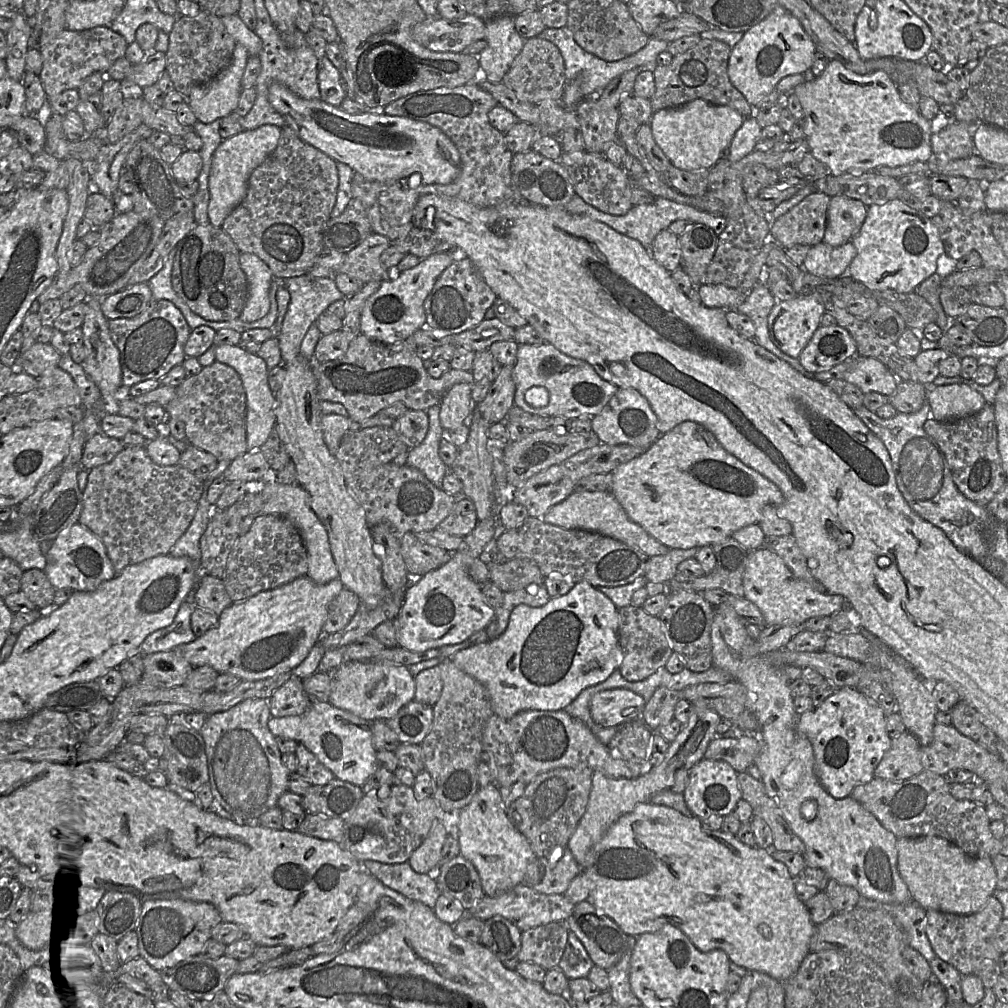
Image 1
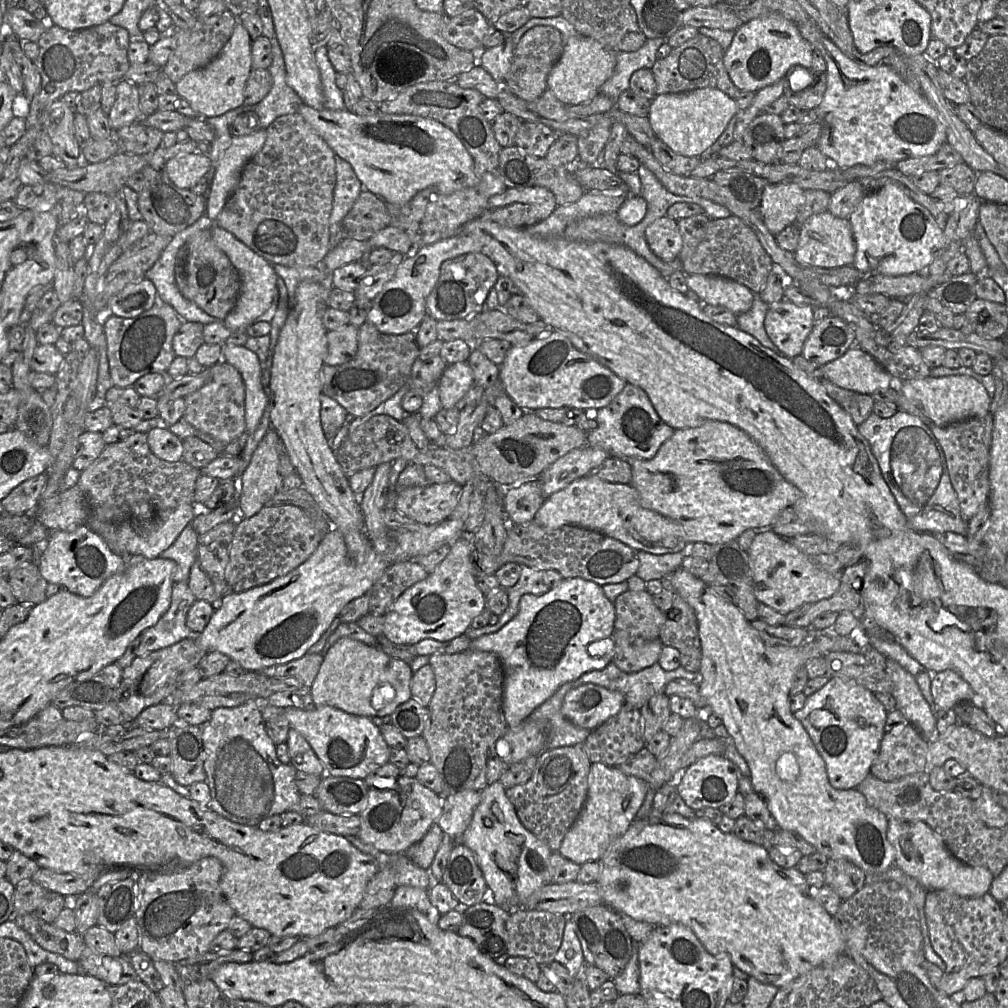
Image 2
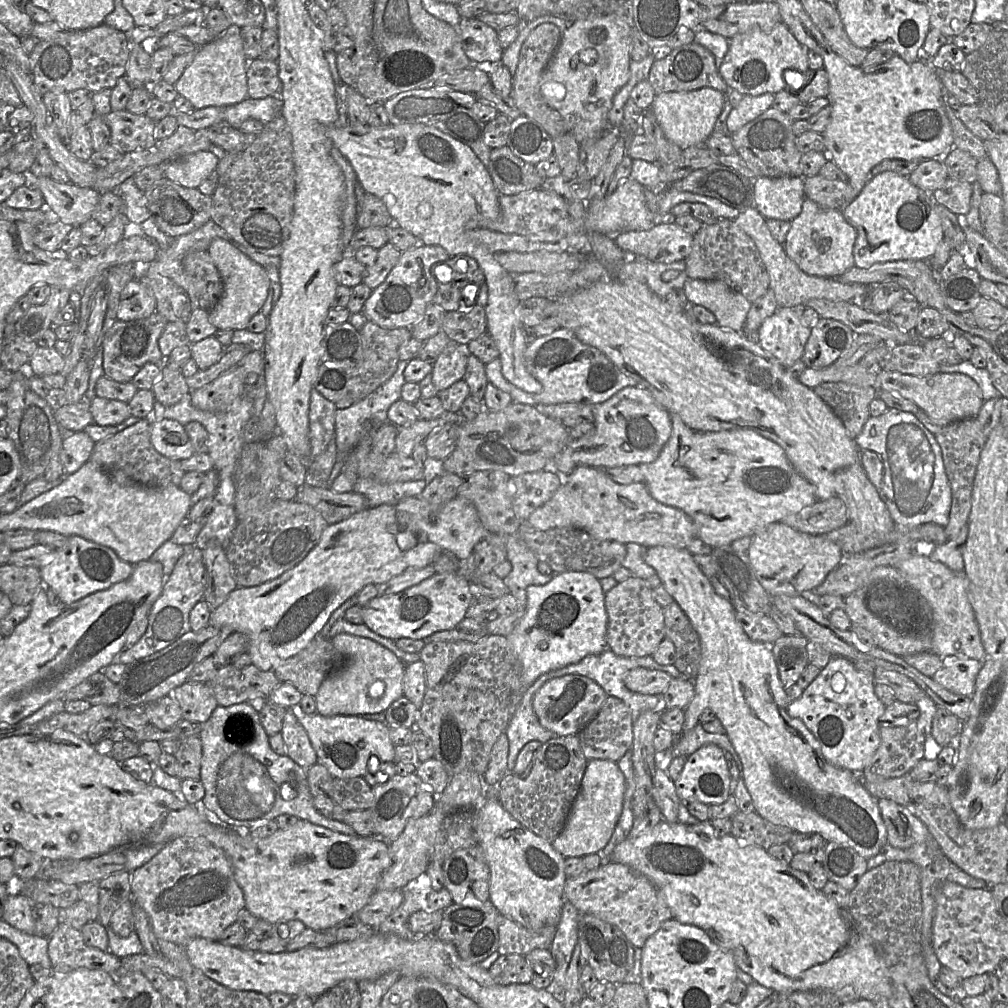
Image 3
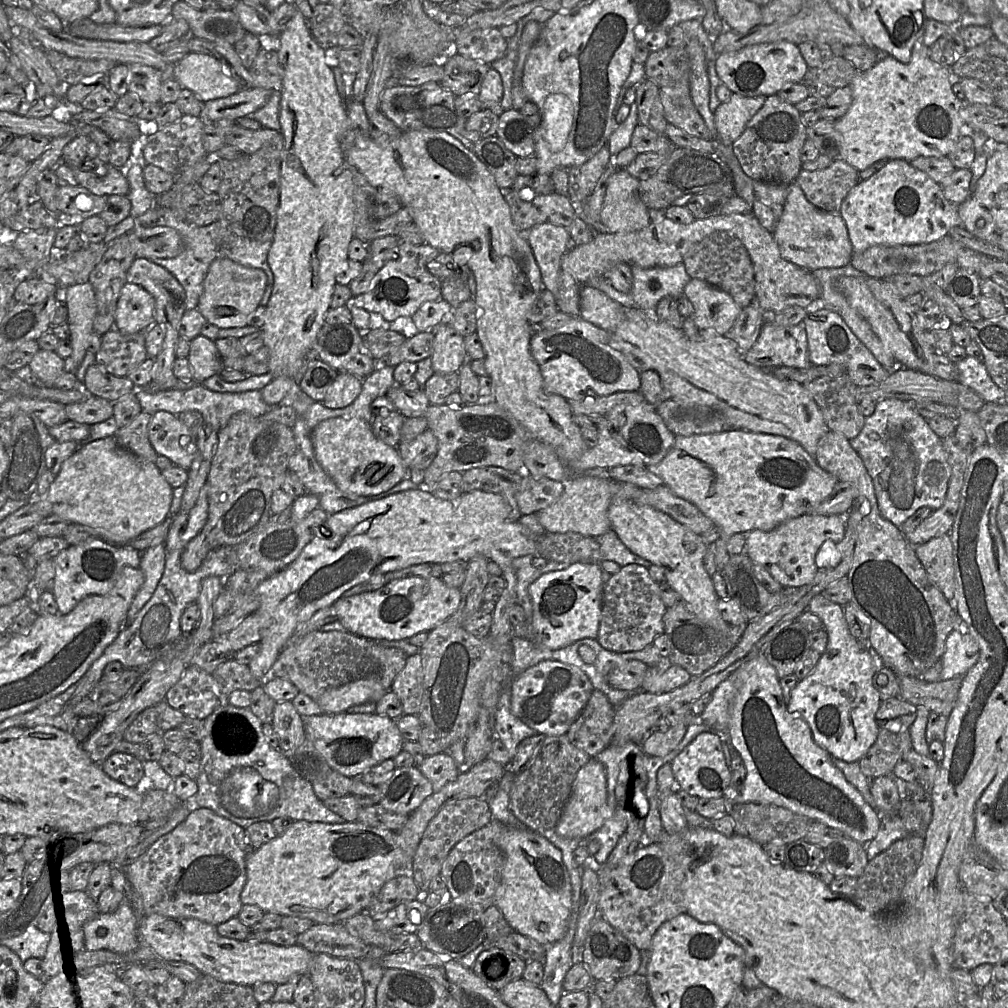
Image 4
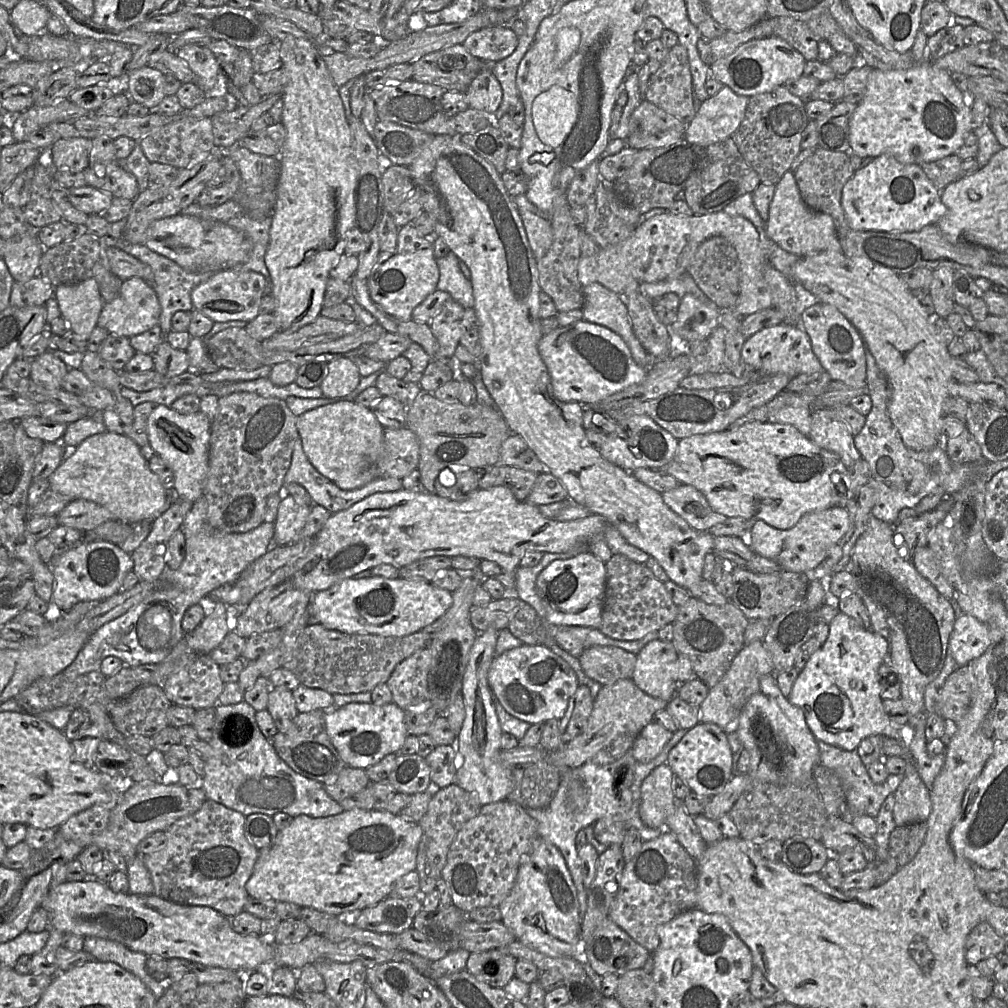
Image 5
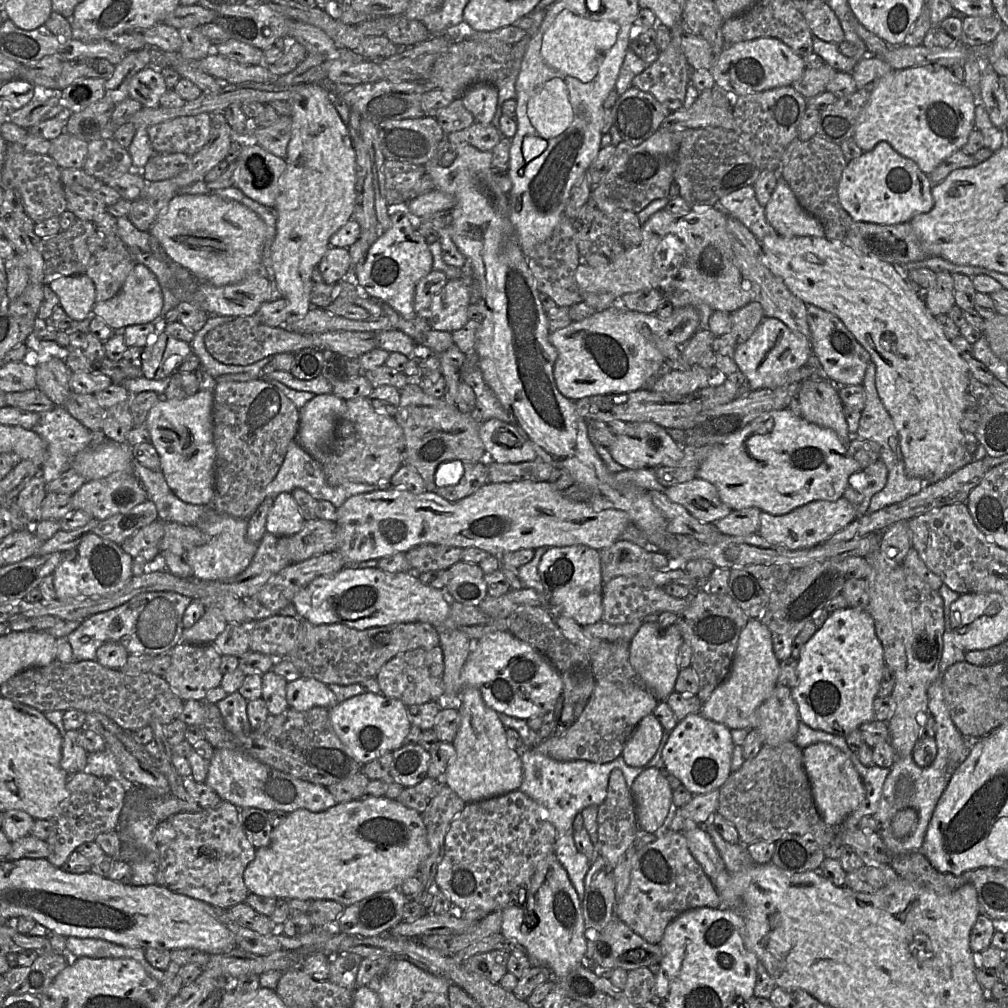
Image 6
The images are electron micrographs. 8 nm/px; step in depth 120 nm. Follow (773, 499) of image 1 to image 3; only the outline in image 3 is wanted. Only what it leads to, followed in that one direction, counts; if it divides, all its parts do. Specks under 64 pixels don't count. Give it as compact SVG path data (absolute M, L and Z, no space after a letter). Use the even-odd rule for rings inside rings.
M669 412L672 423L672 435L660 452L658 458L652 463L640 464L644 475L644 483L651 496L658 502L667 506L678 508L688 514L694 521L697 537L709 544L712 548L730 545L733 541L744 536L753 536L771 523L782 521L787 515L796 513L804 507L809 507L818 501L815 487L805 479L791 464L784 449L776 442L768 439L752 429L730 429L722 431L694 431L687 426L682 418L675 412Z

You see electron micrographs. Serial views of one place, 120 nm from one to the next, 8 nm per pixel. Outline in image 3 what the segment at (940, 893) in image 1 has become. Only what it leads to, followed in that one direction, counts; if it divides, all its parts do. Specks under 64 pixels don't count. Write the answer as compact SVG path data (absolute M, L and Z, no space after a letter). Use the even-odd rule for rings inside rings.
M886 798L877 803L887 831L887 844L908 849L934 839L925 824L906 807Z

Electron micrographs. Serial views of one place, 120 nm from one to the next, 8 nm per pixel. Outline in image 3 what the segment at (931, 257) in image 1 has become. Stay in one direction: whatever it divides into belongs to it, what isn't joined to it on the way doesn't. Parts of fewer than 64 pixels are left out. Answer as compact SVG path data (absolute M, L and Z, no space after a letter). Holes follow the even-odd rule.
M893 171L882 172L868 181L861 192L842 210L844 218L857 233L853 249L854 265L858 268L869 268L874 264L888 261L929 260L944 239L942 222L936 211L936 205L940 204L932 194L933 192L914 185L909 177Z

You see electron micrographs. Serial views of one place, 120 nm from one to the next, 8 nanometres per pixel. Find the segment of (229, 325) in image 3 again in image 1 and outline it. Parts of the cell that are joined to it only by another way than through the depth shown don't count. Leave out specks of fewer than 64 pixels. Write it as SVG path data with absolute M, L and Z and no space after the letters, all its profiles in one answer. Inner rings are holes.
M241 252L239 263L248 283L248 299L239 319L254 322L269 311L269 291L274 276L268 265L252 253Z

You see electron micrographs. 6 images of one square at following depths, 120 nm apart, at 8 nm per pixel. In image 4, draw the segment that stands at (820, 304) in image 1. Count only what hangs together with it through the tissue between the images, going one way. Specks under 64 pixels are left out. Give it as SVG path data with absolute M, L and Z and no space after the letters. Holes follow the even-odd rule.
M768 321L765 322L756 341L743 356L747 363L760 368L785 366L805 369L812 366L808 355L806 330L802 323L777 325Z

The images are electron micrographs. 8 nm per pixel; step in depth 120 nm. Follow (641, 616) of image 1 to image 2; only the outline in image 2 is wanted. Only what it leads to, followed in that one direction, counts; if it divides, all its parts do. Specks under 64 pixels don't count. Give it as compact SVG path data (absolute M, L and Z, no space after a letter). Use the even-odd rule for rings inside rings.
M615 627L612 639L615 642L613 662L625 673L639 672L658 663L664 646L660 638L647 641Z

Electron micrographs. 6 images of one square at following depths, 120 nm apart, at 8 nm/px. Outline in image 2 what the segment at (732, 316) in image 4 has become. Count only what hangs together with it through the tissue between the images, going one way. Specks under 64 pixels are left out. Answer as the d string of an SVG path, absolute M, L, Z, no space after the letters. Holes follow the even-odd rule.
M687 275L687 285L703 304L724 307L736 316L747 312L755 299L749 288L723 276Z

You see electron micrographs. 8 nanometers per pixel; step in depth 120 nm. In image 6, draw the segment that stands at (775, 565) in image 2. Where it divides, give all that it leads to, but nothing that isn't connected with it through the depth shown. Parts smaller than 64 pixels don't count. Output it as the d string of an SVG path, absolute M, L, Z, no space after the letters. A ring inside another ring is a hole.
M844 497L836 501L816 500L783 515L773 515L762 511L758 534L766 542L789 550L810 549L826 542L833 534L844 529L856 518L854 507Z

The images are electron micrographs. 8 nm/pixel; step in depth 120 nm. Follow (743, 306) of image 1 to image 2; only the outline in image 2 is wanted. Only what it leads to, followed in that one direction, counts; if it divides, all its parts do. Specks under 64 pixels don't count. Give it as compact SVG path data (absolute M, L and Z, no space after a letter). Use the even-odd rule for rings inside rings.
M755 294L752 307L745 313L738 315L737 327L755 337L764 347L777 353L777 347L765 331L765 317L770 305L765 303L759 294Z

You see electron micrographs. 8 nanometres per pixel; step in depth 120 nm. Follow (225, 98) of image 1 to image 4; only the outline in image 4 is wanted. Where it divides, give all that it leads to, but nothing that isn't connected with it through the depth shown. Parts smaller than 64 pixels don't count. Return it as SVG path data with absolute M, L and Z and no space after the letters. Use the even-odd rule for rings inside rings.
M190 52L183 57L175 64L174 79L203 102L228 97L241 90L226 66L206 53Z

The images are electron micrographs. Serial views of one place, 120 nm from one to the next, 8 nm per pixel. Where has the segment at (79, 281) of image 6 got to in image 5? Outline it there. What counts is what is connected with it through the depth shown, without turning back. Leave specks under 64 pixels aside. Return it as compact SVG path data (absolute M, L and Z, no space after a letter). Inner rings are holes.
M91 277L76 284L60 285L55 287L54 291L61 316L77 339L85 343L86 348L105 304L96 279Z

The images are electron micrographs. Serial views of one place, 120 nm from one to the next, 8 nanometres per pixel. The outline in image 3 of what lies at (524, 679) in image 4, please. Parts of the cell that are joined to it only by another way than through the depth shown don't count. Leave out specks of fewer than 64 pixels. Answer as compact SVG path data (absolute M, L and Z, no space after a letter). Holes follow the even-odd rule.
M567 674L544 683L534 694L533 709L540 724L558 736L577 735L598 713L607 693L593 679Z

